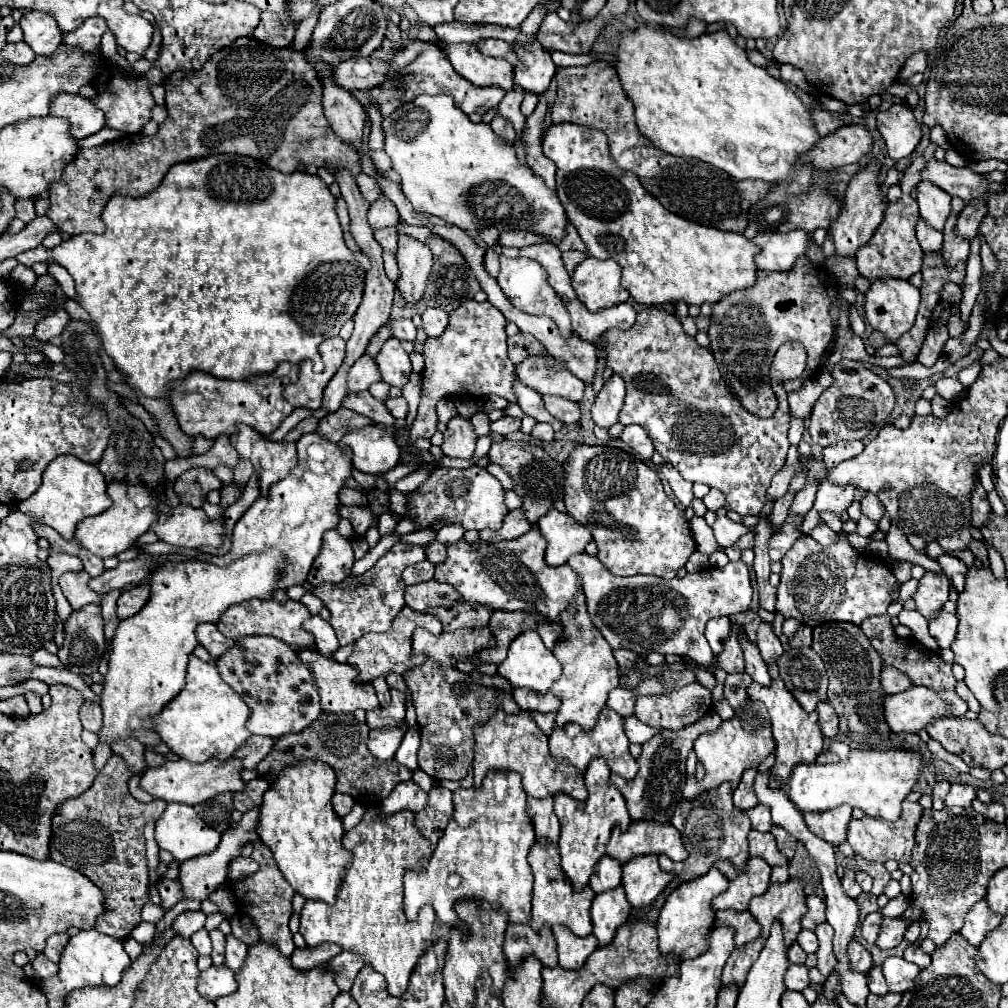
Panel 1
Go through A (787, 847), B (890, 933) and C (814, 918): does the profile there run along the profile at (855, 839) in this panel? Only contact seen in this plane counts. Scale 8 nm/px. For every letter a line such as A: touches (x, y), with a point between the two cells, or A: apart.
A: apart
B: apart
C: apart

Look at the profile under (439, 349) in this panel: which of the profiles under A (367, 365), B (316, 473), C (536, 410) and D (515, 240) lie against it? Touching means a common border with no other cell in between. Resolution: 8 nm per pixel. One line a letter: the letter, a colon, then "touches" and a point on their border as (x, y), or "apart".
A: apart
B: apart
C: touches (514, 391)
D: apart

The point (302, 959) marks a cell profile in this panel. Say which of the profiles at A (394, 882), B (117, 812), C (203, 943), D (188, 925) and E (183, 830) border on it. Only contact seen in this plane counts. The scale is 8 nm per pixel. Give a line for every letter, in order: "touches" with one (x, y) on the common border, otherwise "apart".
A: touches (327, 942)
B: apart
C: apart
D: apart
E: apart

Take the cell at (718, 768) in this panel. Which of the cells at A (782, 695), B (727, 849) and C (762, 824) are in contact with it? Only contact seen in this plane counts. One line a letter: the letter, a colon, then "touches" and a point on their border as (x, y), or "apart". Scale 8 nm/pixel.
A: touches (769, 718)
B: touches (709, 790)
C: apart

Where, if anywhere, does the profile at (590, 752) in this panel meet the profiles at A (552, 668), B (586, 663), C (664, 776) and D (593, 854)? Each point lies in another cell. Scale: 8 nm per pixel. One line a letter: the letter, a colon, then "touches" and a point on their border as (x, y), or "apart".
A: apart
B: touches (578, 723)
C: touches (625, 777)
D: touches (602, 758)

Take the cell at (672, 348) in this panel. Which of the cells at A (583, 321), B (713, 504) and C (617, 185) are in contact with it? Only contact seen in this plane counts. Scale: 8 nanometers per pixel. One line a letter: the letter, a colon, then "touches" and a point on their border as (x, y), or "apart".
A: touches (619, 328)
B: touches (721, 493)
C: touches (652, 305)

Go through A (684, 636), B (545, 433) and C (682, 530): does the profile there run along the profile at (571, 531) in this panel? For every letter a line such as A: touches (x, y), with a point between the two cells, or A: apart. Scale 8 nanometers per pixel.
A: touches (573, 554)
B: apart
C: touches (581, 523)

